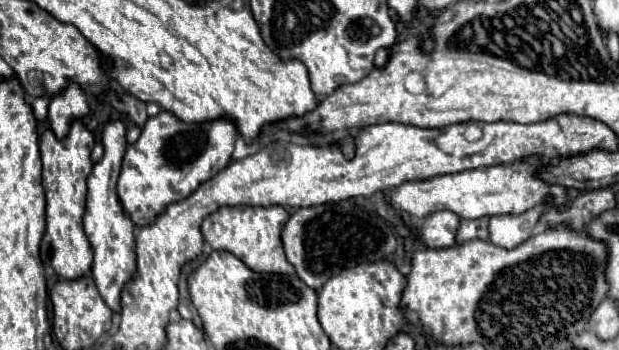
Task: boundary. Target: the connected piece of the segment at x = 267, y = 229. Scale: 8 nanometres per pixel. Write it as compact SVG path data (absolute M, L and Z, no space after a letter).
M220 207L216 213L208 215L202 223L202 235L212 245L212 249L224 249L242 259L246 267L258 273L294 275L294 267L288 263L282 247L282 227L290 215L284 207Z

